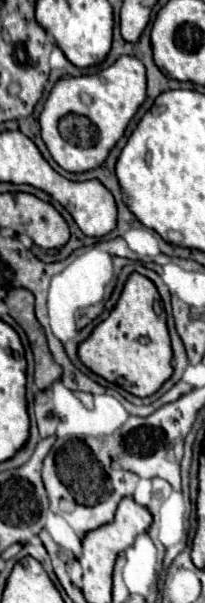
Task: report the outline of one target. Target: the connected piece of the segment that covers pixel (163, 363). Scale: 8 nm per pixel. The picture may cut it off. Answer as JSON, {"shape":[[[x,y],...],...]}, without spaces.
{"shape":[[[134,272],[110,316],[78,346],[78,356],[94,374],[118,384],[134,396],[146,398],[154,394],[172,376],[172,346],[166,330],[166,312],[156,286]]]}

